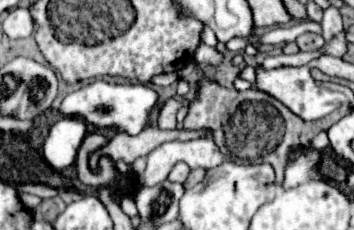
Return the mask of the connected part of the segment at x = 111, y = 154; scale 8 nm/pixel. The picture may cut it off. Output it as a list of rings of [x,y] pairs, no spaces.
[[[146,126],[138,136],[126,136],[126,134],[114,134],[102,148],[100,154],[108,156],[112,162],[126,162],[132,164],[140,156],[148,156],[156,146],[168,140],[192,140],[202,138],[208,132],[188,132],[188,130],[160,130],[154,126]]]

